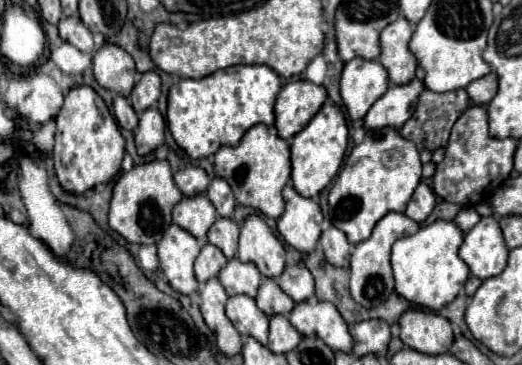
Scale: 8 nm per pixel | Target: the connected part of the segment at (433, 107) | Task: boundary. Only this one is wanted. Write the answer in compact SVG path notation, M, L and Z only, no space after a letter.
M424 89L420 95L420 101L416 105L414 115L402 125L400 133L402 133L402 137L414 141L418 151L422 151L422 149L434 151L438 147L444 147L448 143L448 135L450 135L452 125L468 109L468 105L470 105L470 97L464 89L450 91L450 93L434 93L430 89Z

